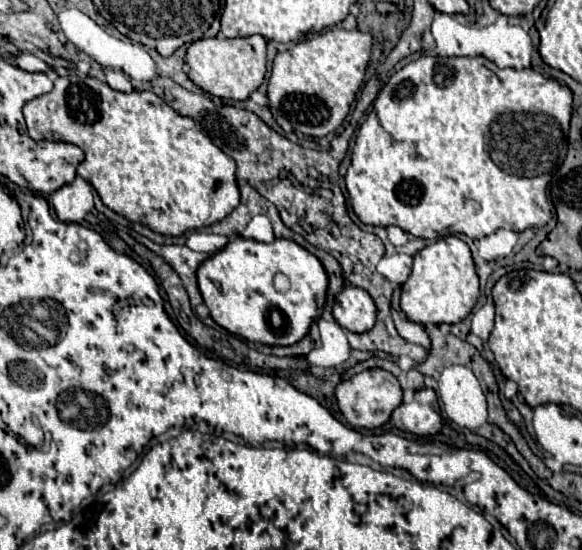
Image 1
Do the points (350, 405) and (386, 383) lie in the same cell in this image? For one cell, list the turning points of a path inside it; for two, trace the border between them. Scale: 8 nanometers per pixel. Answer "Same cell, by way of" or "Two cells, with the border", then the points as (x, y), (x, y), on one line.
Same cell, by way of (351, 389), (367, 392)

